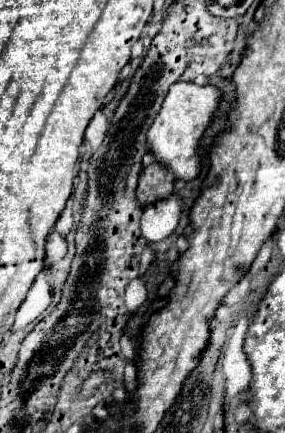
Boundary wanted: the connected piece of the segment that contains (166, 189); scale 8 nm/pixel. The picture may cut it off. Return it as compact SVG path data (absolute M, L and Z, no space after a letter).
M152 162L140 174L140 182L138 182L138 188L136 188L138 202L142 206L148 206L152 202L168 198L172 194L172 190L174 190L174 180L176 178L174 178L174 174L170 170L166 170L158 162Z

